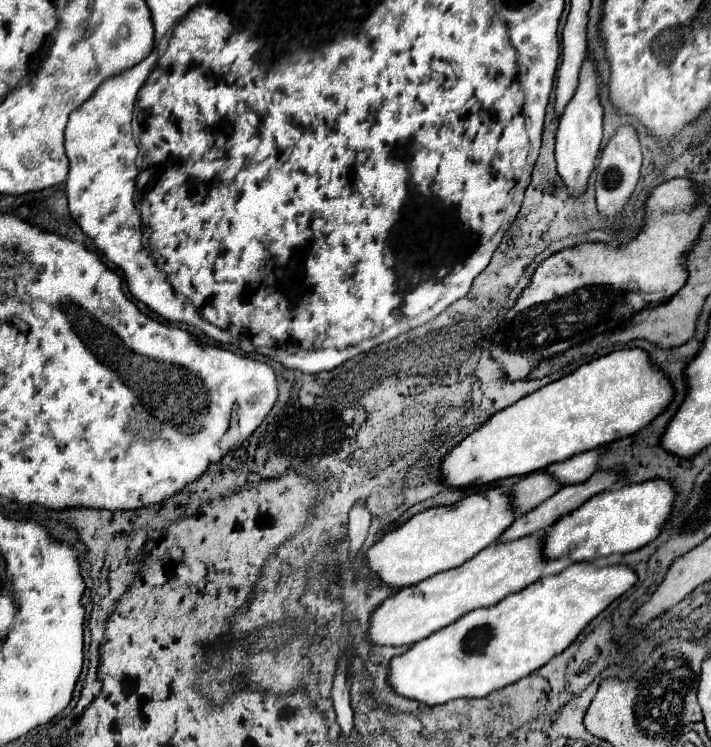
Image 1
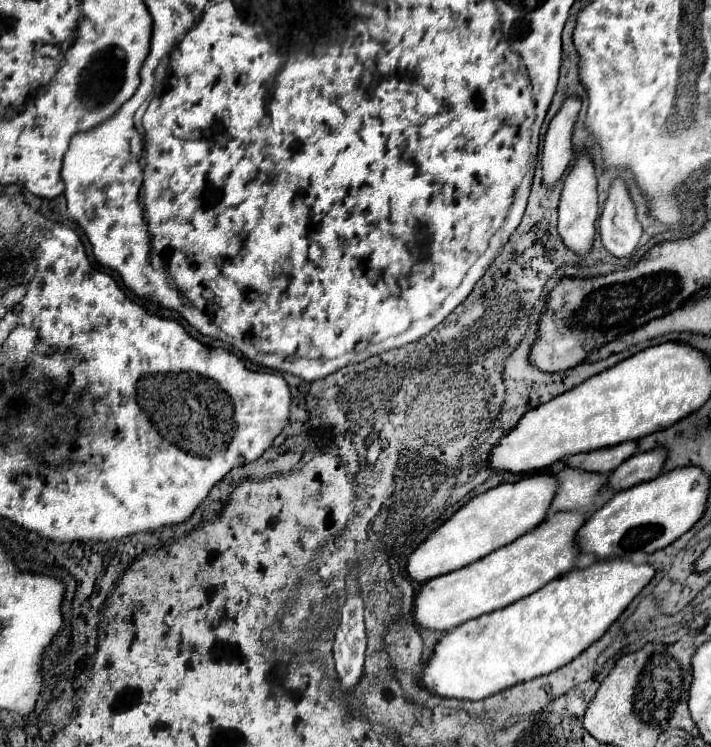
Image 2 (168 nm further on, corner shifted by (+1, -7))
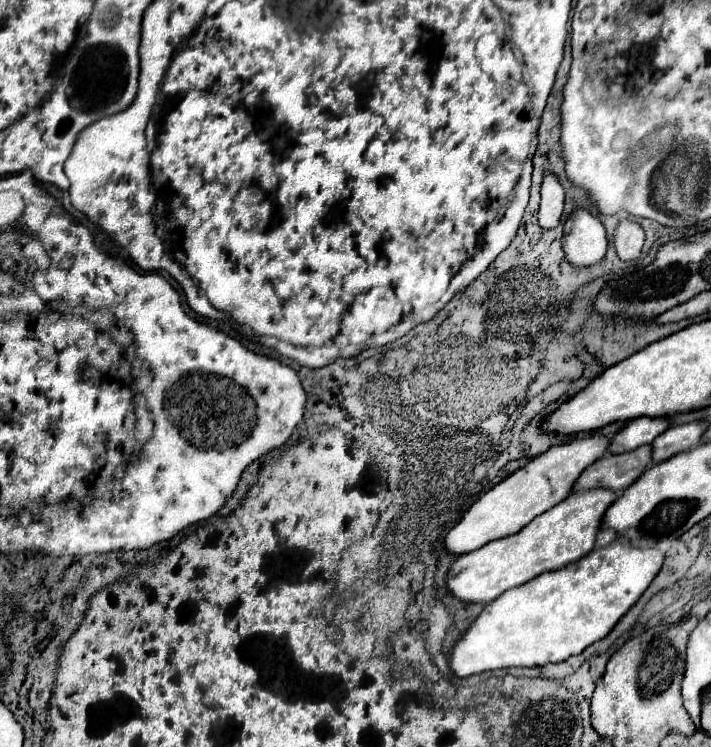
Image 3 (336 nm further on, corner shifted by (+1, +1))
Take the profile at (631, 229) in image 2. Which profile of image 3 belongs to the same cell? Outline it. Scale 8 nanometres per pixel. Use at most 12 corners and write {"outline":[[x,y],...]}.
{"outline":[[621,221],[615,249],[621,261],[637,261],[645,243],[639,223]]}

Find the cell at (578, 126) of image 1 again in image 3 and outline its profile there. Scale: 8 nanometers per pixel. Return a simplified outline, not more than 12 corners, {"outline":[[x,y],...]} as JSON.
{"outline":[[587,209],[563,225],[571,265],[591,267],[609,247],[605,227]]}

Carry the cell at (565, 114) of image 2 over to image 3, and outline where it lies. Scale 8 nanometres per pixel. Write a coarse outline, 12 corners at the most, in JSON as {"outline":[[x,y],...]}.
{"outline":[[555,175],[541,185],[539,223],[545,229],[559,225],[563,187]]}

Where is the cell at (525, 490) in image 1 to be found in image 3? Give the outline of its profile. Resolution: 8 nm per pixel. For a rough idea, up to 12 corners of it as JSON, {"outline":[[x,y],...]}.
{"outline":[[651,445],[609,453],[585,469],[575,489],[621,495],[651,465]]}

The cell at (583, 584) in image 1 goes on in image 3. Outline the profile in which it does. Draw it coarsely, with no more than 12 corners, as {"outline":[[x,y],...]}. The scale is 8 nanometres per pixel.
{"outline":[[615,539],[485,605],[457,677],[603,639],[661,571]]}

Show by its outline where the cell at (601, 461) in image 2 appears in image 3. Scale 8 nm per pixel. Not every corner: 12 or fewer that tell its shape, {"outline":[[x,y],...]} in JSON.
{"outline":[[633,419],[621,429],[609,453],[649,445],[671,427],[669,419]]}

